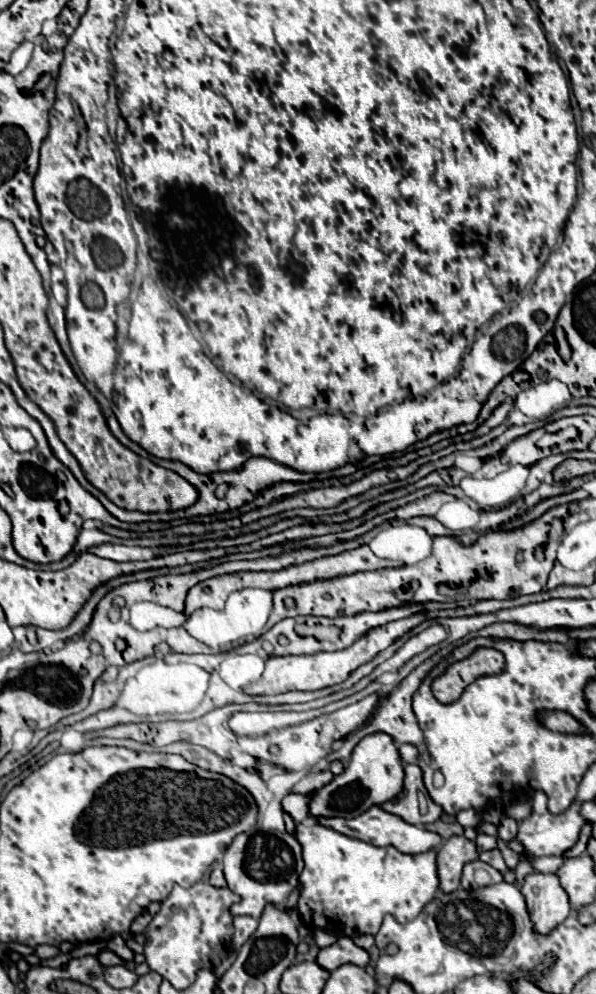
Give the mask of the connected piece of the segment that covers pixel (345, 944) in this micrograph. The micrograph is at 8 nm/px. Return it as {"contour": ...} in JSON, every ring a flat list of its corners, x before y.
{"contour":[[338,938,336,944,322,948,316,956,316,964,328,972,336,970,342,964,356,964,356,966,366,966,368,964,368,952,358,948,350,938]]}

